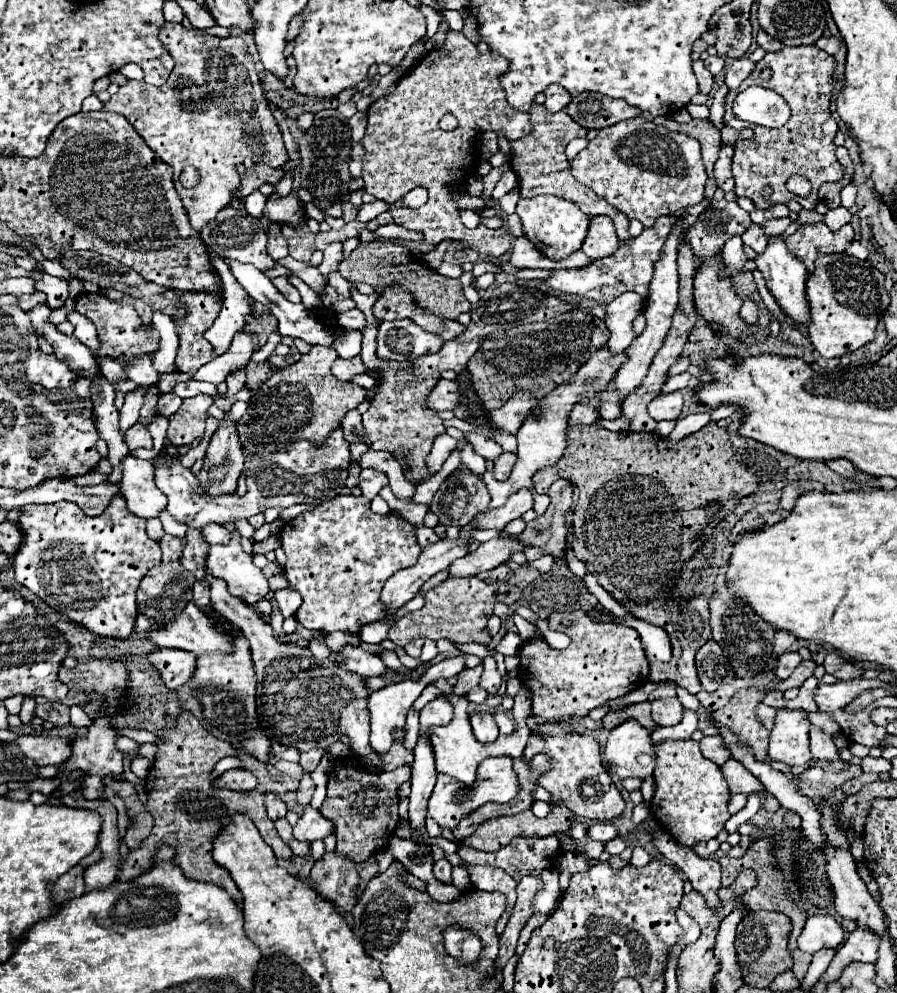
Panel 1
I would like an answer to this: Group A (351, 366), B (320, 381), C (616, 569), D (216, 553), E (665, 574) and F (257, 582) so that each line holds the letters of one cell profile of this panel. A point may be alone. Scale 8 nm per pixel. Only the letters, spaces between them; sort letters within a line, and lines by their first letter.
A
B
C E
D F

